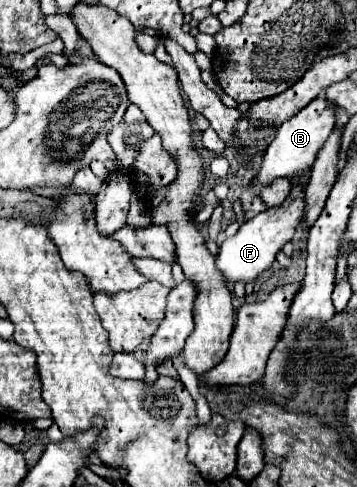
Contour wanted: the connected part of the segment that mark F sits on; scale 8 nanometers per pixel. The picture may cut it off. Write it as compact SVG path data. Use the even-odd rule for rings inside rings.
M299 176L297 182L293 182L293 194L289 194L289 198L285 198L281 206L267 208L255 218L243 222L239 232L221 244L219 254L217 254L217 268L223 272L225 280L227 282L237 282L237 280L251 282L257 276L261 276L275 262L275 254L289 240L293 240L303 214L305 214L305 192L301 188L301 176Z

